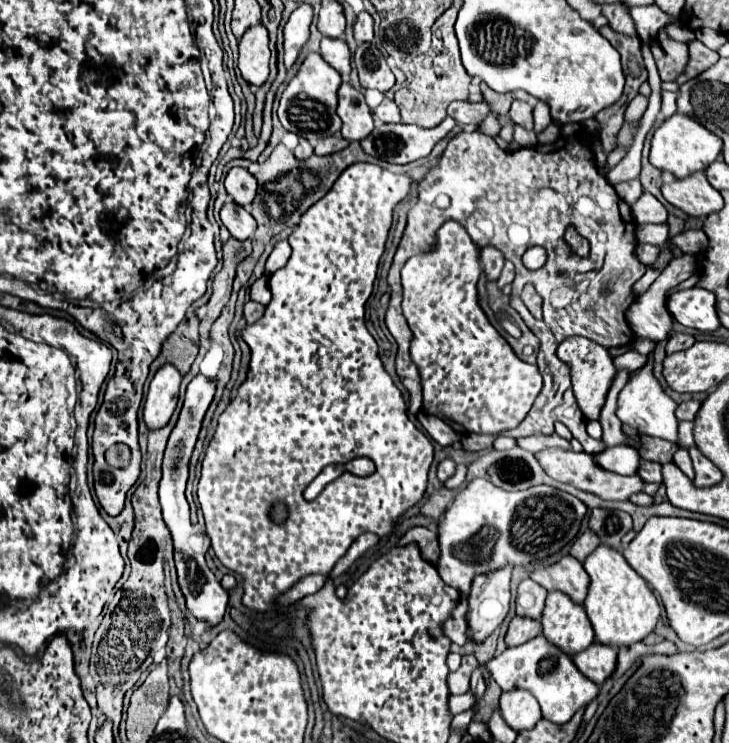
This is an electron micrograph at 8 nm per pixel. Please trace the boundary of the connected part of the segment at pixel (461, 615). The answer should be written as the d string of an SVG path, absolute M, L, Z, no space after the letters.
M462 596L460 602L456 604L456 610L452 610L450 620L444 622L444 634L456 644L466 644L466 640L468 640L466 612L468 612L468 598Z

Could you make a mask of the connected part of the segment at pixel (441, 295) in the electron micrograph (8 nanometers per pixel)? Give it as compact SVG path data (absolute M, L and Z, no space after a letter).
M450 220L438 228L434 242L436 244L428 252L412 256L401 270L401 307L413 334L410 355L424 386L426 412L442 418L456 432L464 434L500 434L516 428L542 390L538 366L522 362L482 312L476 282L484 272L484 266L480 260L480 248L468 236L466 228Z

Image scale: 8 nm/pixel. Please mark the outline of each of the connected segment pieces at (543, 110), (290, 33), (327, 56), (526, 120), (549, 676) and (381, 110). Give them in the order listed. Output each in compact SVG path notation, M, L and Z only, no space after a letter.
M538 102L538 104L534 106L534 132L540 134L550 122L552 122L552 118L550 118L548 106L546 106L544 102Z
M302 2L290 16L288 24L284 26L284 64L290 70L310 38L310 24L312 24L312 6Z
M322 38L322 58L332 66L336 68L344 82L348 82L350 78L350 50L348 50L348 44L344 40L334 40L334 38Z
M516 100L516 102L512 104L508 116L510 116L516 124L520 124L522 128L532 130L532 106L530 106L530 104L526 104L526 102L522 102L522 100Z
M542 634L526 644L506 648L500 656L494 656L486 668L502 692L516 688L532 692L542 708L542 716L554 724L566 724L578 710L586 708L600 694L600 688L594 682L588 682L588 678L584 678L576 666L572 666L570 656L560 652L554 644L546 642Z
M384 98L384 102L373 110L372 115L375 126L379 126L381 123L398 123L401 120L398 106L390 98Z

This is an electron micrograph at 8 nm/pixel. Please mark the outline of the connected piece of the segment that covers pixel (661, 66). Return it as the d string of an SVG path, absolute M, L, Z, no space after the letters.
M664 32L658 34L656 42L650 42L650 50L654 54L662 82L676 80L684 72L684 68L690 60L688 46L682 44L682 42L670 40Z

